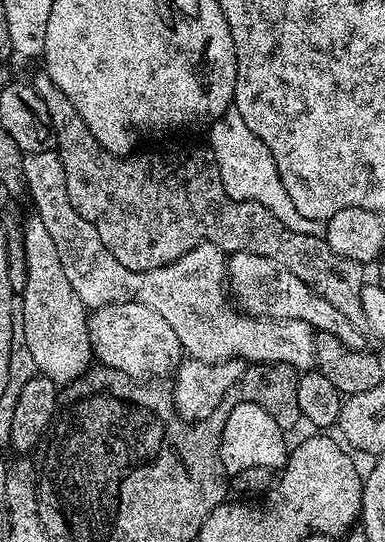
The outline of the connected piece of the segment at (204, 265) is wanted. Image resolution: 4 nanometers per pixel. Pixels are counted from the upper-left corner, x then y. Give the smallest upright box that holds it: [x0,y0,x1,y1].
[23,149,317,367]

